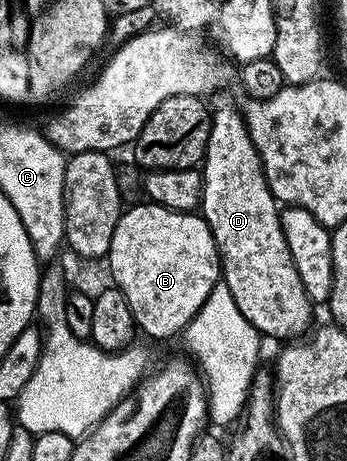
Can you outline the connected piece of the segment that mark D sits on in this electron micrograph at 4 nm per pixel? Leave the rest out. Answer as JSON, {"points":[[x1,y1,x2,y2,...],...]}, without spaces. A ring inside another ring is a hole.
{"points":[[217,107,213,111,212,129,202,161,202,175,204,189,199,211,212,231,212,237,220,253,222,281,230,288,230,294,233,295,238,310,256,327,261,337,303,337,313,327,314,305,302,286,302,278,298,278,298,270,294,270,294,258,290,258,290,246,286,246,286,238,282,234,281,209,266,182,264,163,250,138,248,124,244,121,239,107]]}

